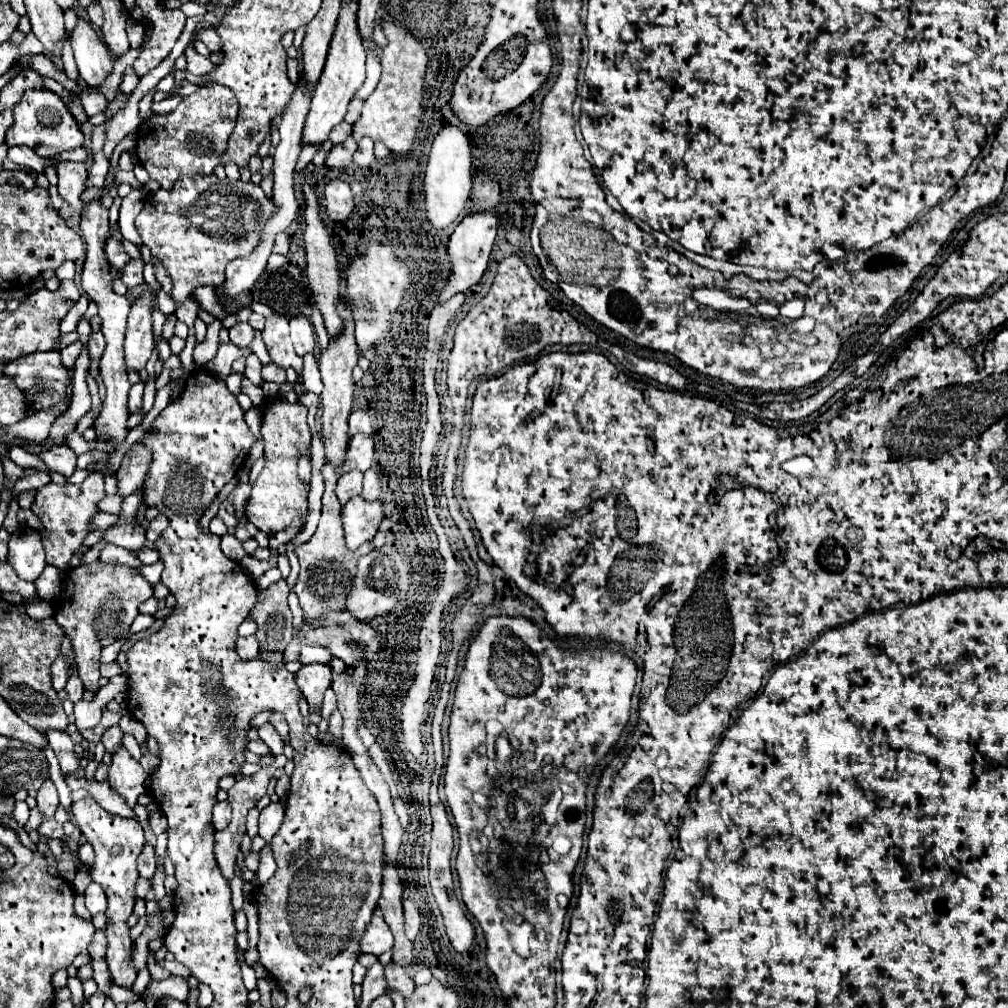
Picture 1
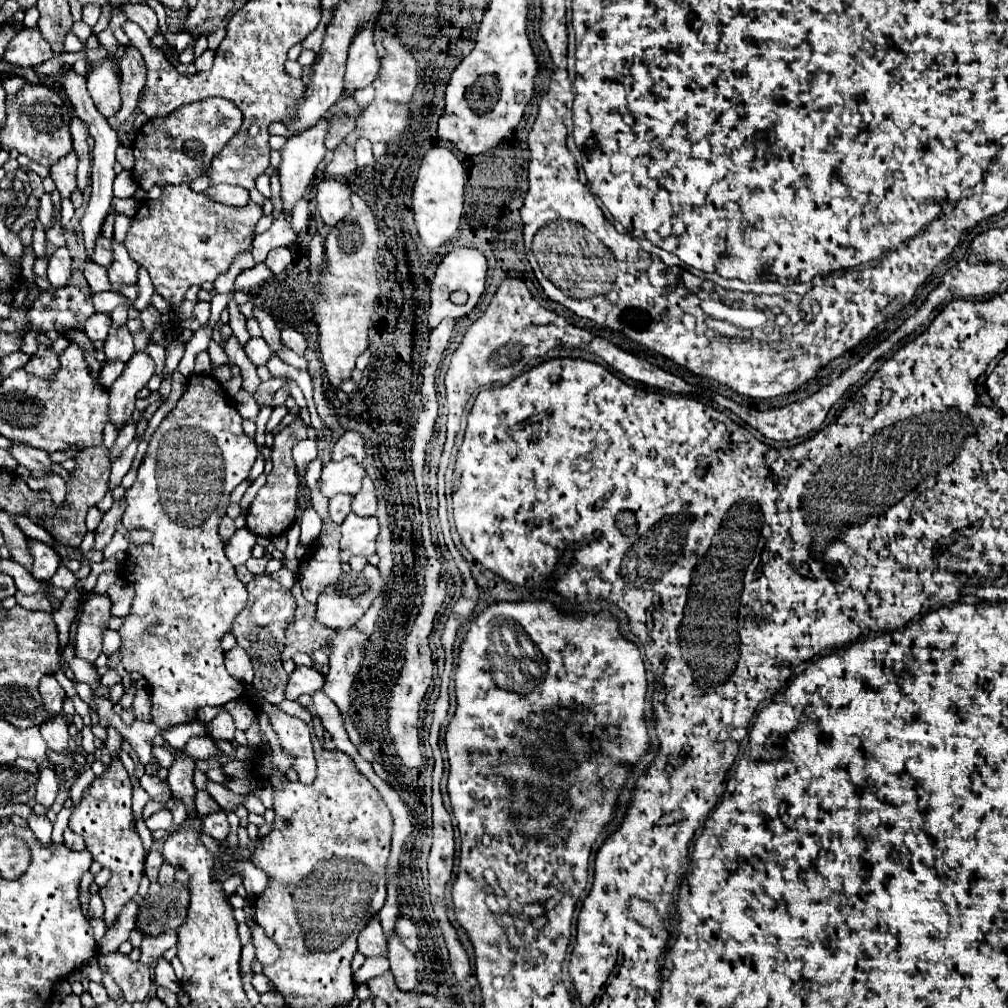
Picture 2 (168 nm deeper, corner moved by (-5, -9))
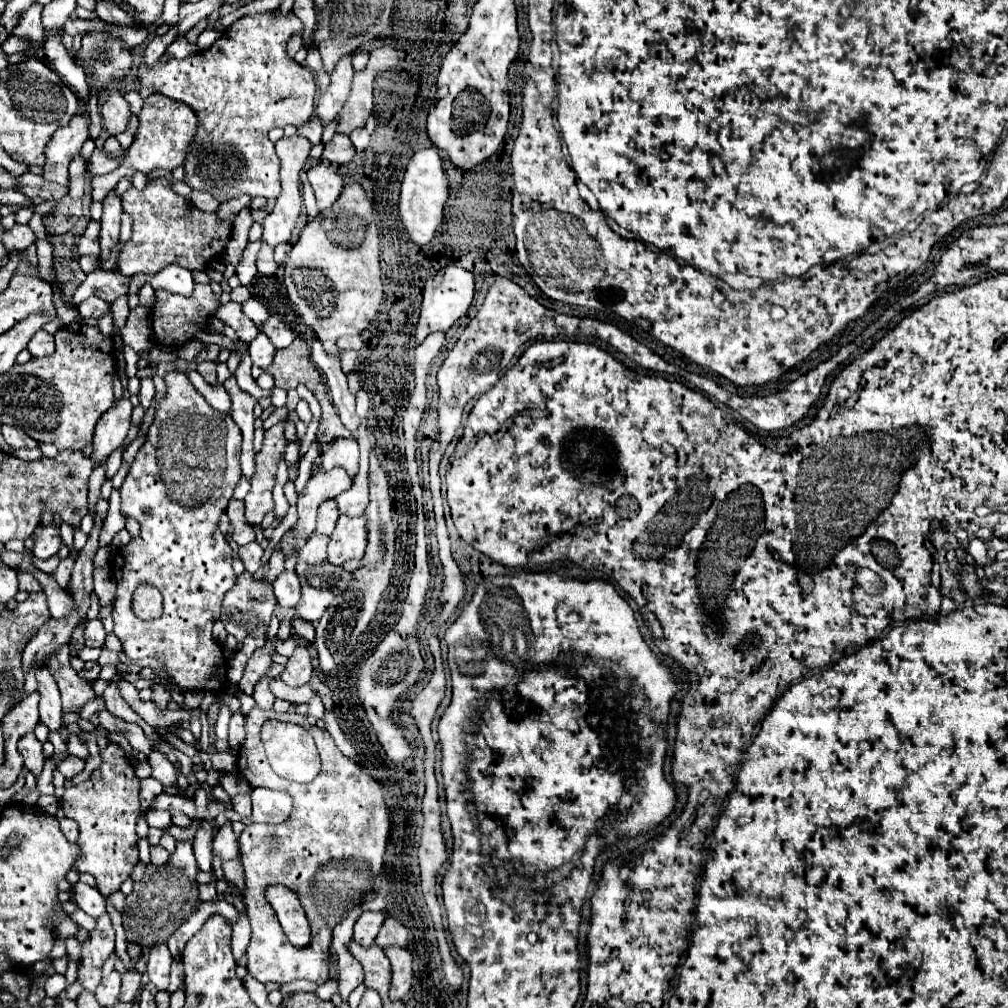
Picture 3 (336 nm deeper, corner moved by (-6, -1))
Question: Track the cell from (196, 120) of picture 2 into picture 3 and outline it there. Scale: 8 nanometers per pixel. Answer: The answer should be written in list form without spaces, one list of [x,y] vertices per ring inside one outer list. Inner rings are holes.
[[[150,95],[144,101],[142,113],[140,113],[140,133],[138,133],[136,141],[132,143],[132,147],[128,149],[120,167],[108,175],[92,177],[92,193],[90,193],[92,199],[102,201],[104,195],[108,195],[108,191],[112,191],[122,177],[126,177],[126,175],[132,177],[136,171],[142,171],[148,175],[154,169],[176,169],[176,167],[184,165],[184,155],[188,151],[190,141],[194,139],[196,123],[198,123],[196,115],[188,105],[184,105],[180,101],[172,101],[164,95]]]

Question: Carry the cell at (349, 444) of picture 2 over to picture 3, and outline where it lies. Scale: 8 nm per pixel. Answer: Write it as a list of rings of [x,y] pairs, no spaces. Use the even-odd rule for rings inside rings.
[[[348,437],[348,439],[336,439],[332,447],[322,453],[322,467],[332,469],[332,467],[344,467],[350,475],[350,479],[356,477],[358,473],[358,443]]]

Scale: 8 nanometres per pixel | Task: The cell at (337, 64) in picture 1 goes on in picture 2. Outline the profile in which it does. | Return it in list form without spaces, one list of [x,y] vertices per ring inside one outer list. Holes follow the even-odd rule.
[[[323,115],[313,127],[309,127],[307,131],[287,139],[285,147],[281,149],[281,165],[279,165],[279,181],[281,181],[281,199],[283,199],[283,209],[285,213],[291,213],[293,205],[297,199],[303,197],[305,189],[311,185],[311,179],[315,177],[315,169],[317,165],[323,161],[327,147],[325,147],[325,137],[329,131],[329,115]]]

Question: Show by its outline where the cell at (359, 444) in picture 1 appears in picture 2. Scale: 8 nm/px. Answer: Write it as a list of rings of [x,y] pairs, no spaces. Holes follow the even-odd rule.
[[[345,457],[343,461],[329,461],[327,465],[323,465],[319,489],[325,497],[333,497],[337,493],[355,495],[359,493],[365,475],[365,467],[359,465],[355,457]]]

